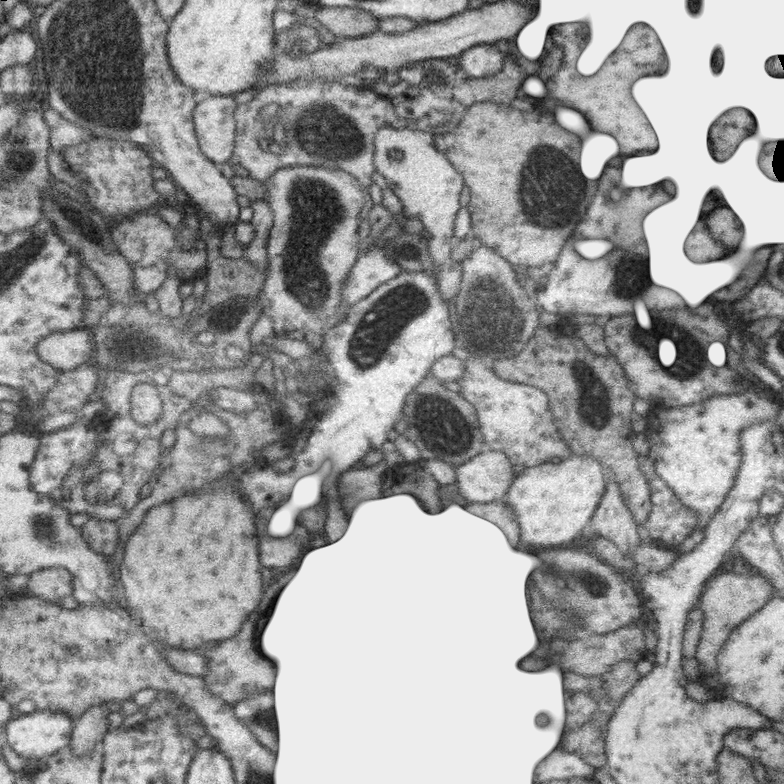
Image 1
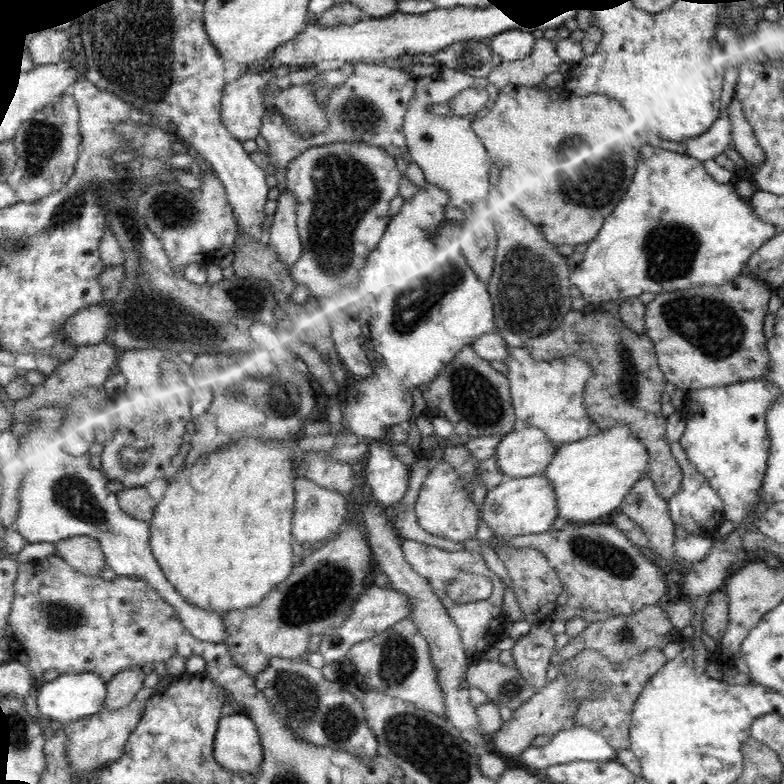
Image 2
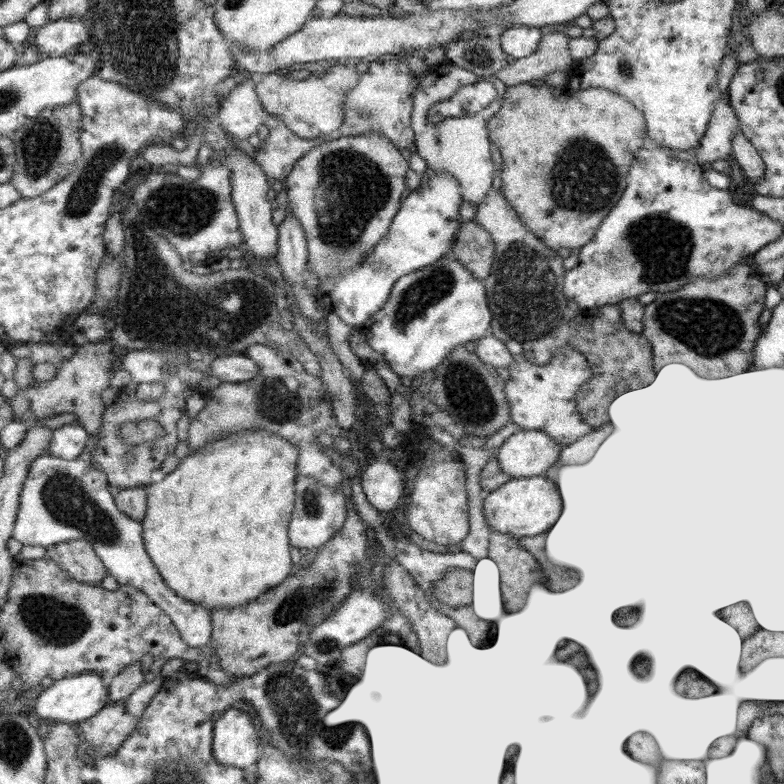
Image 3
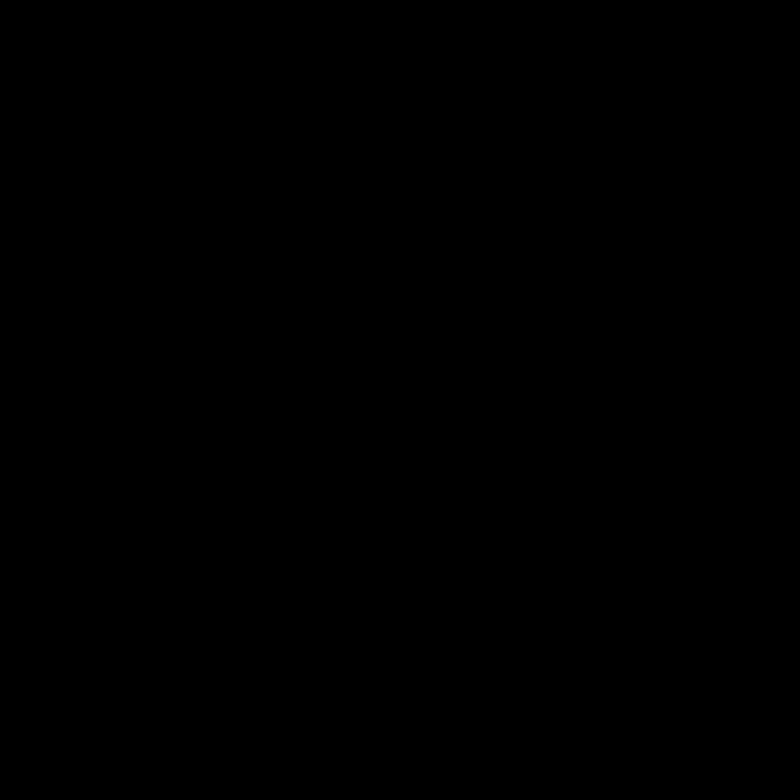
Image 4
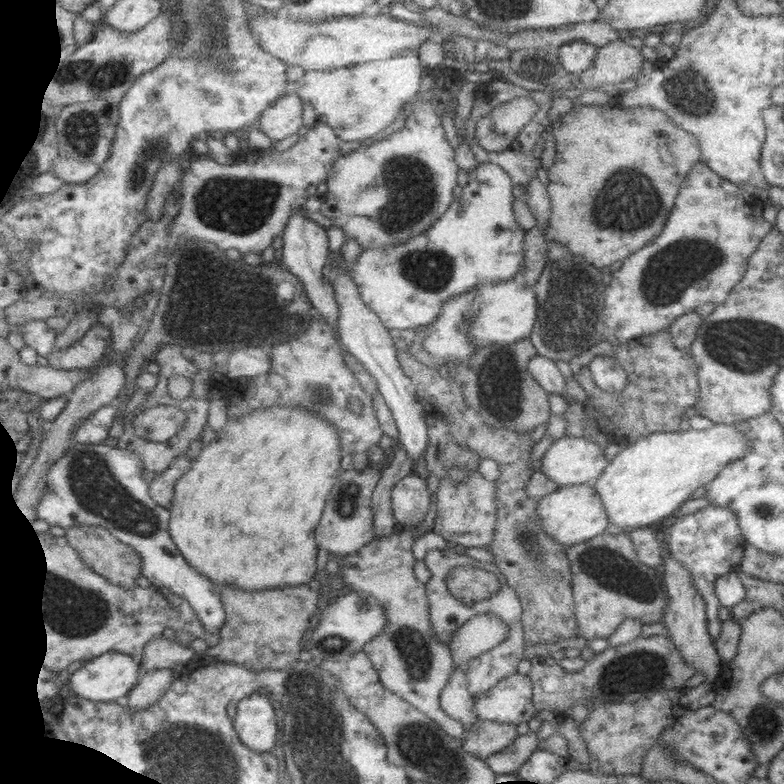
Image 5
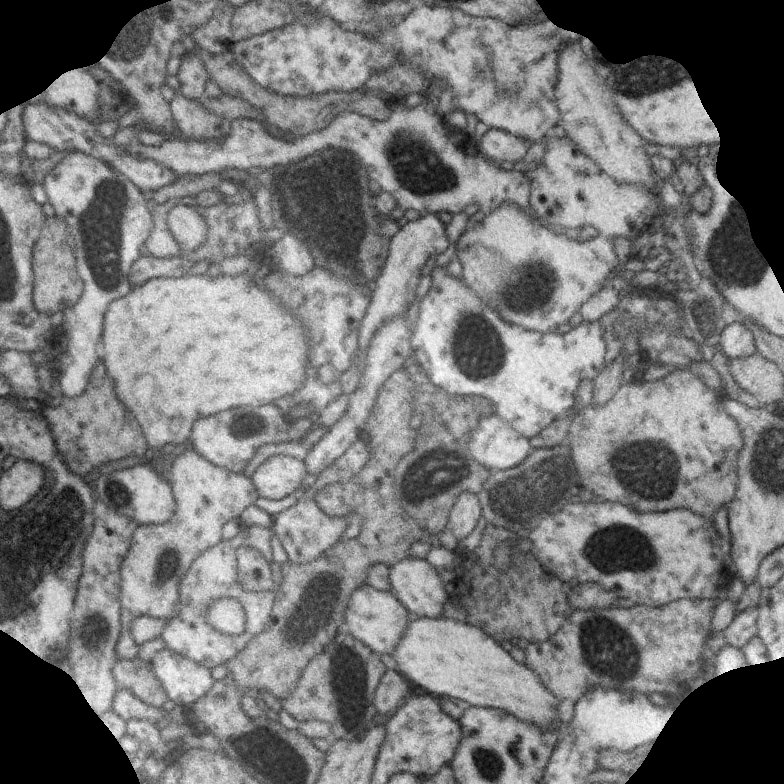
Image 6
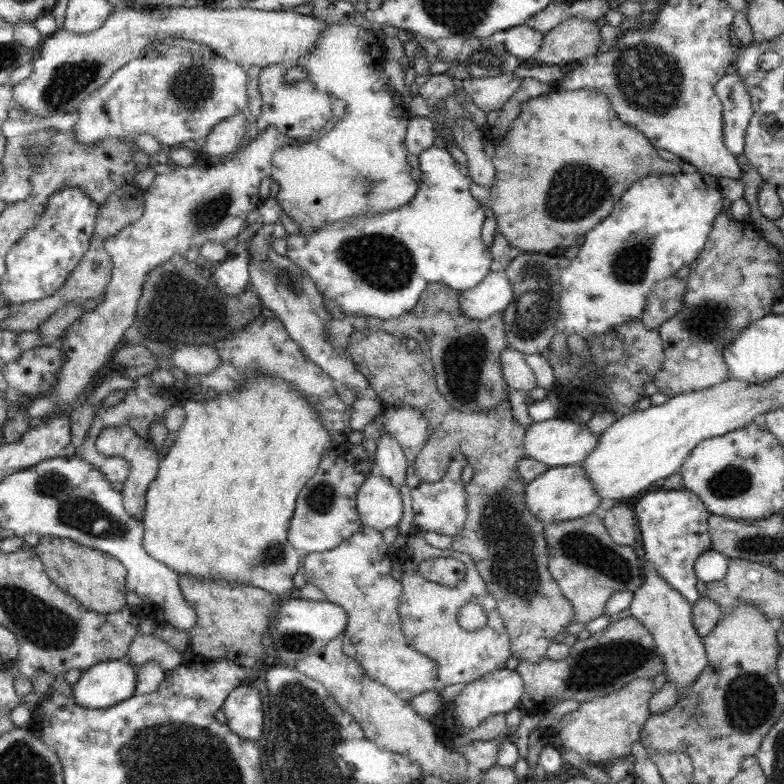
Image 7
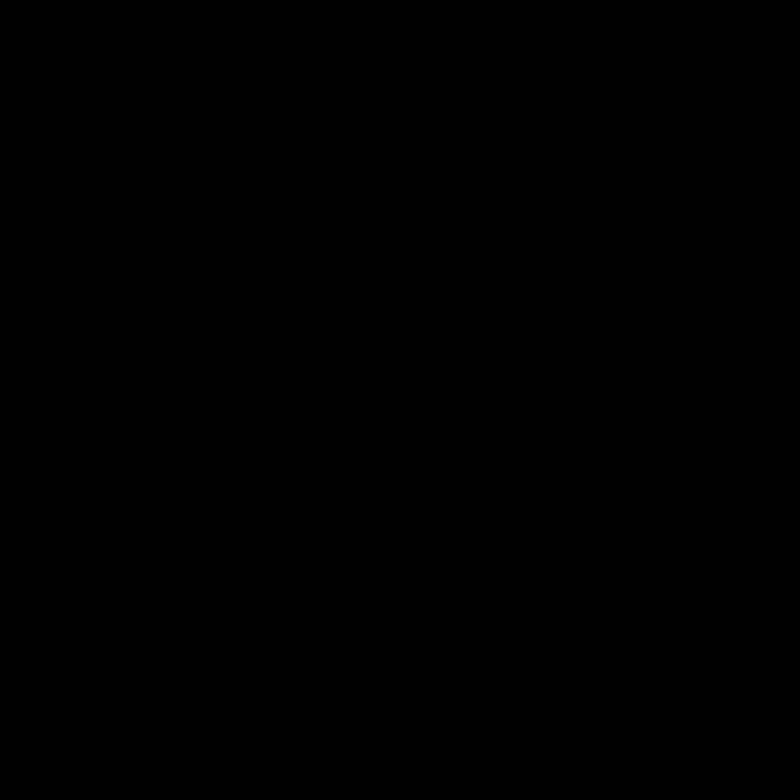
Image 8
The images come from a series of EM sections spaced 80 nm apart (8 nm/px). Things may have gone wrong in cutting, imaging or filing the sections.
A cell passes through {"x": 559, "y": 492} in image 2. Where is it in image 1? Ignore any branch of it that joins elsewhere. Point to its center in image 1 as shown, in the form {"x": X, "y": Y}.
{"x": 553, "y": 503}

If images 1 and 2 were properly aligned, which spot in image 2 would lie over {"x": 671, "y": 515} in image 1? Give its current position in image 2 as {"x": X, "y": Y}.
{"x": 702, "y": 497}

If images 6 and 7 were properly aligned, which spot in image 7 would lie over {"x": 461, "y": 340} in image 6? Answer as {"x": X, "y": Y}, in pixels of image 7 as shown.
{"x": 368, "y": 272}

